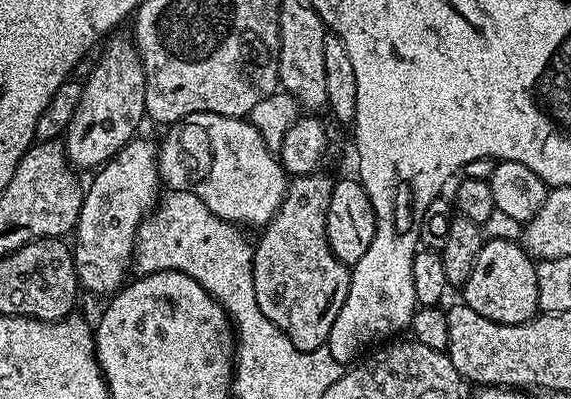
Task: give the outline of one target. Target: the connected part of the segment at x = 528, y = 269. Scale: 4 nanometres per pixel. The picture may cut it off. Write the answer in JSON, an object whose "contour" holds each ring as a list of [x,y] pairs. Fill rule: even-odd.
{"contour":[[[487,238],[476,258],[469,278],[461,287],[464,307],[502,326],[528,322],[540,313],[536,263],[518,241]]]}

